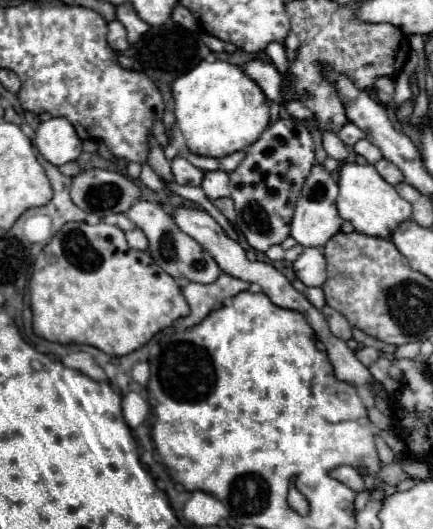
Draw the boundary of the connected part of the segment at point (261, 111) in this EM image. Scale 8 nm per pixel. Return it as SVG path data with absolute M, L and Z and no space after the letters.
M202 60L194 70L178 76L172 84L176 126L182 132L192 154L224 158L232 152L252 146L268 126L268 102L260 86L250 80L242 68L216 60Z

